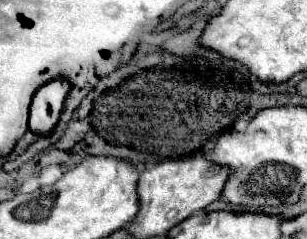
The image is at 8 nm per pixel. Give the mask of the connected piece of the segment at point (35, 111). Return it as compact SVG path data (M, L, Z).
M65 75L53 77L51 81L43 83L31 101L29 107L29 129L41 135L49 135L59 121L59 113L63 107L65 97L71 91L71 81Z

